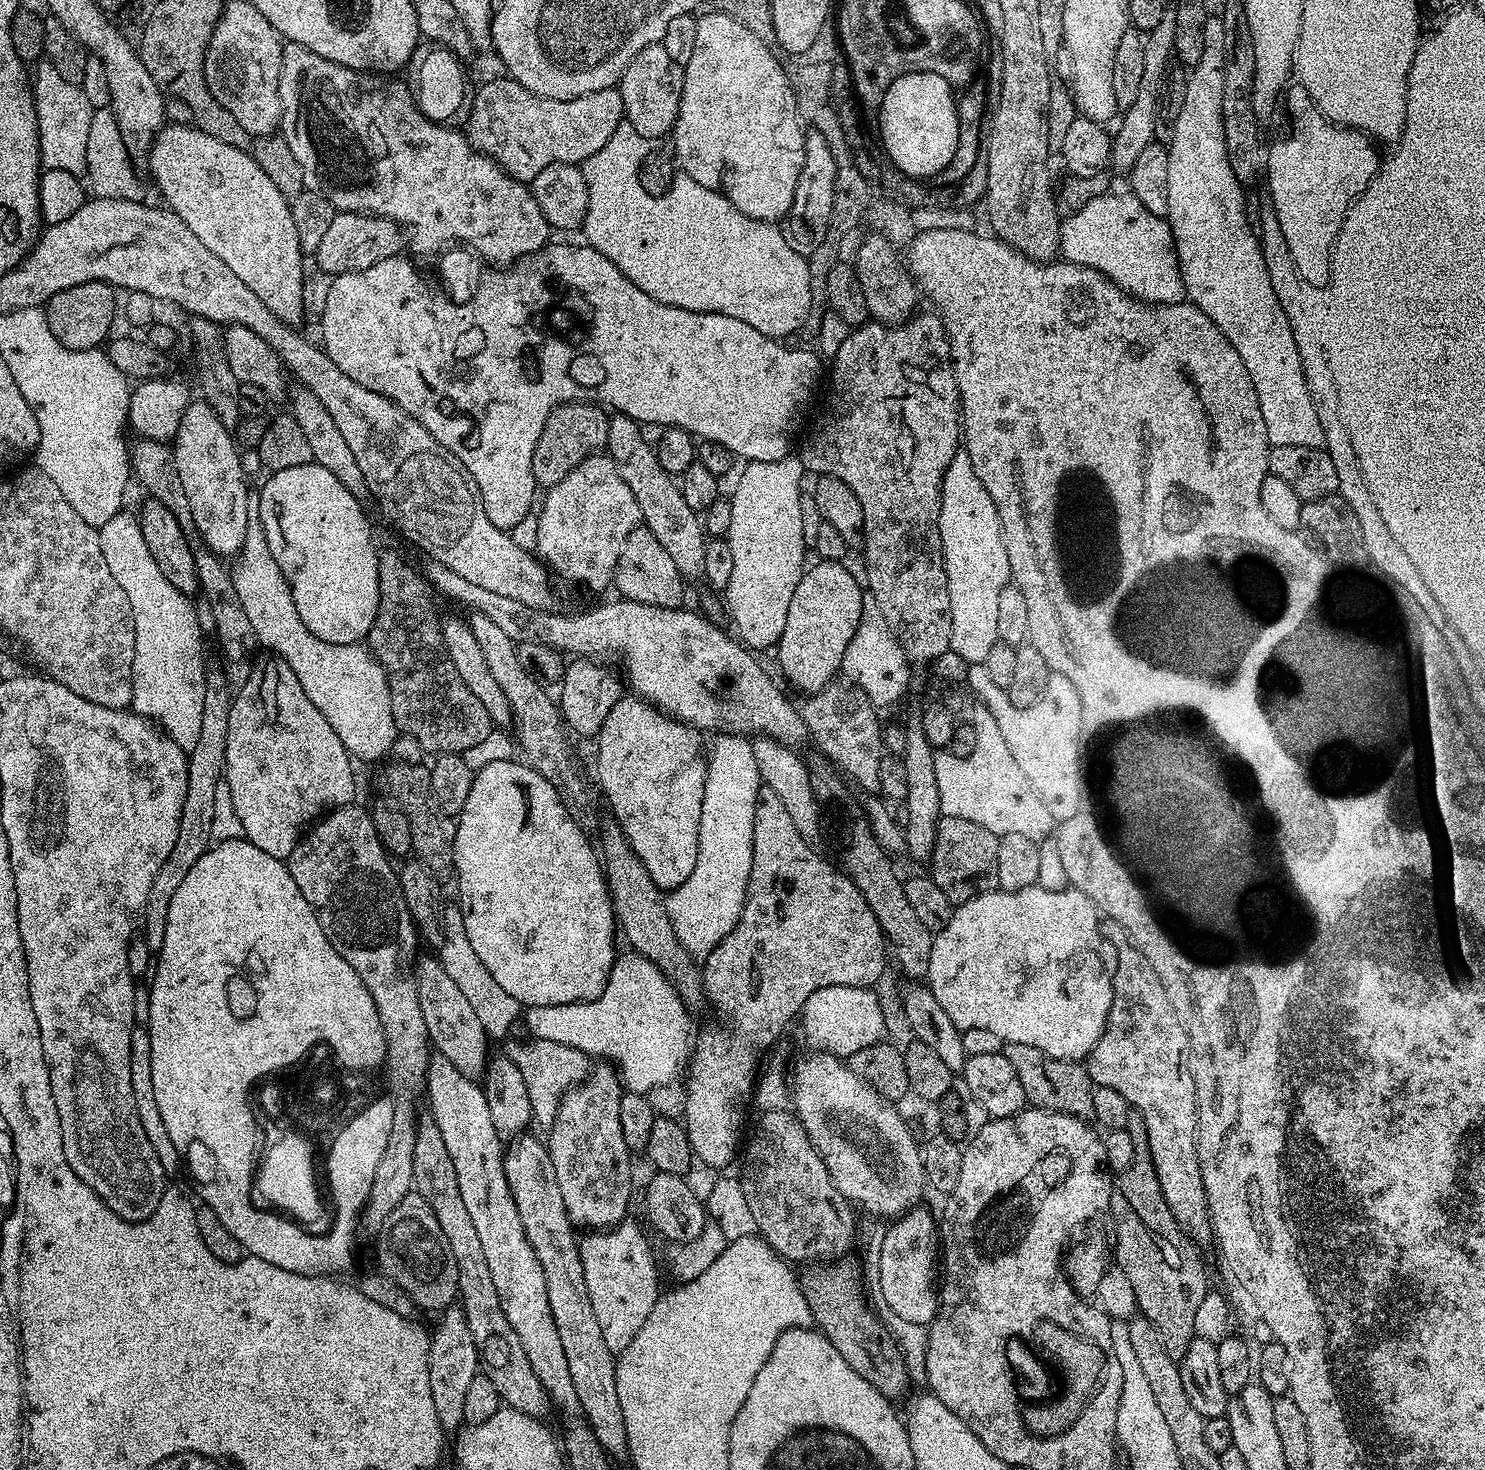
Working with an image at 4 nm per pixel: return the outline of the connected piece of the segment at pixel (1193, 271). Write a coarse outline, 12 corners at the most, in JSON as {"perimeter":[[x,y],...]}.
{"perimeter":[[1226,20],[1167,141],[1185,297],[1238,350],[1271,446],[1324,447],[1224,141]]}

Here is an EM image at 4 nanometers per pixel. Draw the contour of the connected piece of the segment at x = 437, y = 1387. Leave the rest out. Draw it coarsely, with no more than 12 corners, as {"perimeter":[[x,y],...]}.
{"perimeter":[[463,1308],[428,1341],[430,1395],[442,1427],[465,1423],[480,1359]]}

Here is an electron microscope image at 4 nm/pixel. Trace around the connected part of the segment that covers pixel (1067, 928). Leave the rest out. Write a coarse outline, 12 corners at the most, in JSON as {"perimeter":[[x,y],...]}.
{"perimeter":[[1078,889],[987,892],[932,937],[961,1032],[1087,1061],[1116,950]]}

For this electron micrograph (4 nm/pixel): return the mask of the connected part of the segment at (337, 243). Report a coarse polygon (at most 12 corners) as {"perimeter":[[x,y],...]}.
{"perimeter":[[337,211],[314,260],[327,274],[401,255],[387,216]]}

